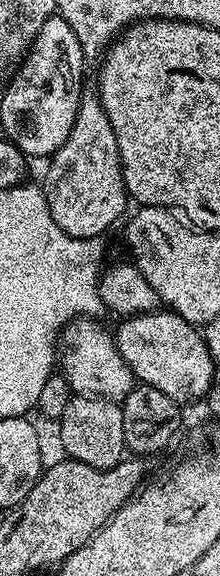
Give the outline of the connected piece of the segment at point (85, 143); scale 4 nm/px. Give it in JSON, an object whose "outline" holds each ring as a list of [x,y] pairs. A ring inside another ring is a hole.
{"outline":[[[83,94],[68,141],[49,156],[48,163],[50,168],[46,171],[46,180],[41,180],[40,186],[46,195],[52,221],[56,221],[68,237],[96,239],[105,236],[105,231],[122,214],[127,214],[128,196],[120,149],[116,145],[116,133],[112,133],[112,125],[108,121],[108,113],[104,113],[104,105],[97,94]]]}

